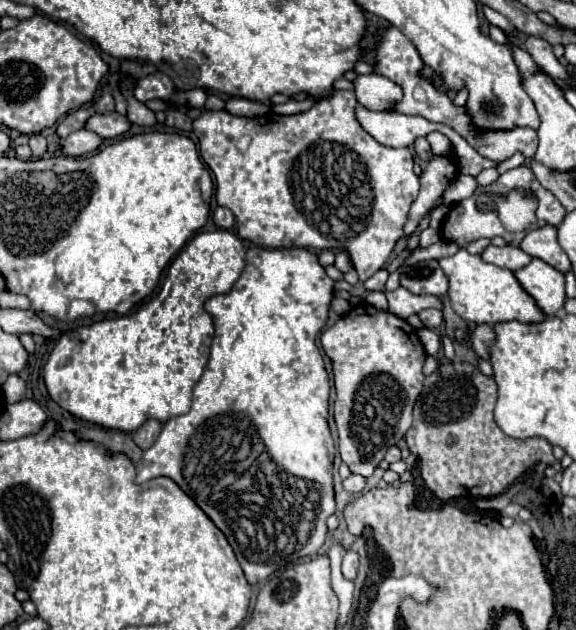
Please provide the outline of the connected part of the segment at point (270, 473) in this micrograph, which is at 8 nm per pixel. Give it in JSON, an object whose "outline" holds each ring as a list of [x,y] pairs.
{"outline":[[[248,249],[246,255],[246,267],[240,275],[240,279],[234,283],[232,291],[226,295],[214,295],[206,301],[206,311],[214,319],[214,339],[210,349],[208,365],[204,367],[204,373],[200,381],[194,387],[192,395],[192,409],[186,415],[172,417],[162,425],[162,433],[158,435],[156,443],[144,451],[142,459],[136,463],[136,483],[146,483],[154,477],[168,477],[172,479],[186,495],[190,495],[196,505],[210,517],[210,521],[224,533],[228,543],[232,545],[236,559],[248,579],[250,585],[264,581],[274,571],[286,567],[288,563],[294,563],[300,557],[316,555],[316,551],[322,547],[326,539],[326,519],[334,513],[336,501],[334,501],[334,479],[332,479],[332,461],[334,461],[334,441],[328,427],[328,375],[324,369],[322,355],[316,347],[316,337],[324,329],[328,321],[328,307],[332,301],[332,289],[334,281],[326,275],[324,267],[318,263],[318,257],[306,249]]]}

